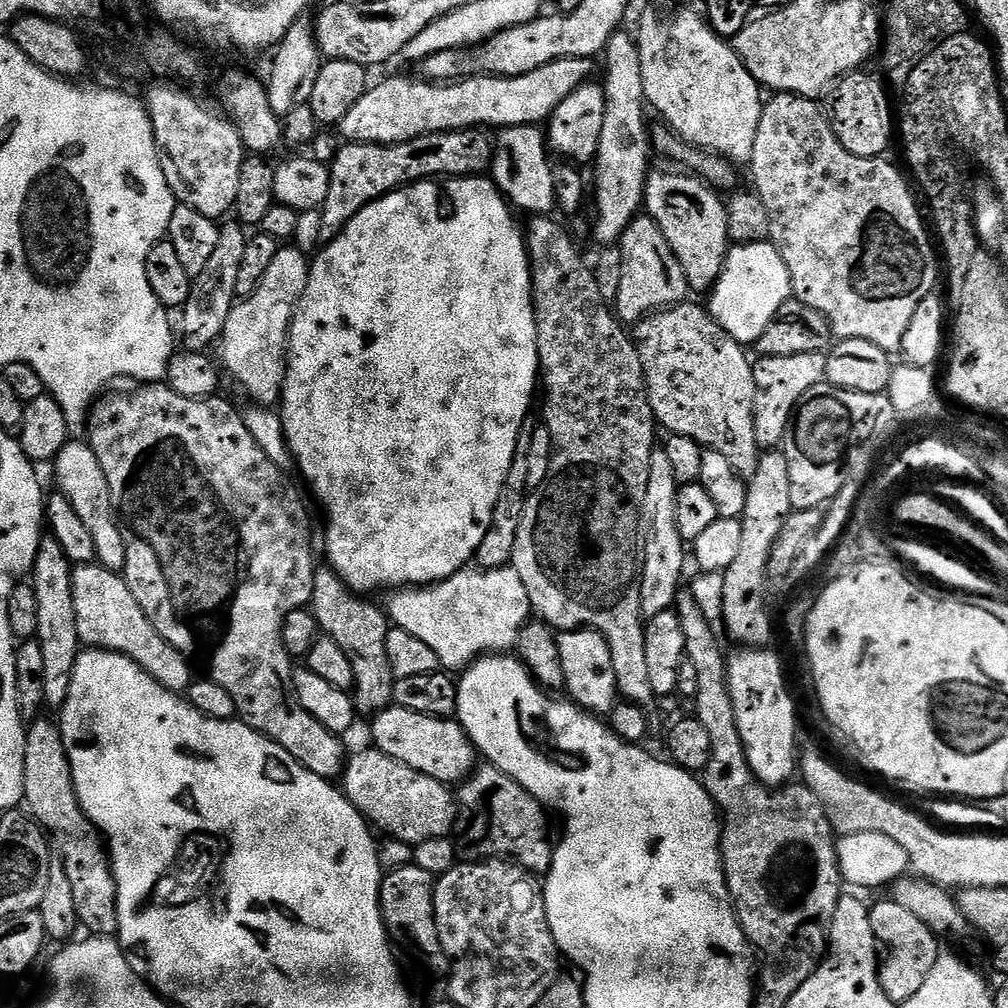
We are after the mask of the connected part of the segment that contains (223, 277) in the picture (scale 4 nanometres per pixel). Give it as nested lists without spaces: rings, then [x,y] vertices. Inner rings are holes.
[[[231,222],[232,224],[220,224],[220,233],[218,234],[218,242],[214,249],[214,255],[206,261],[206,267],[202,270],[202,274],[194,277],[192,289],[190,290],[190,298],[186,298],[182,309],[180,324],[178,320],[178,328],[184,331],[183,347],[190,352],[204,352],[212,343],[219,341],[224,335],[224,327],[226,326],[226,318],[230,318],[230,310],[232,305],[236,303],[238,297],[238,270],[242,266],[242,258],[246,255],[246,242],[249,233],[246,231],[245,225],[239,222]]]

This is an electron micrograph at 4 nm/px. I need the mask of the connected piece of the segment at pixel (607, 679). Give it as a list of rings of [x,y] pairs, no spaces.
[[[573,628],[564,630],[556,637],[558,655],[562,658],[564,675],[563,691],[573,704],[593,714],[607,714],[618,703],[614,658],[610,658],[610,646],[606,638],[595,628]]]

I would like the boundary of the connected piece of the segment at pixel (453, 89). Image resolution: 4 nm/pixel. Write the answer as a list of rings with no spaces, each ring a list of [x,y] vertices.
[[[562,58],[546,66],[538,66],[538,70],[530,70],[530,74],[521,76],[477,74],[447,82],[433,82],[427,78],[415,80],[412,76],[392,76],[381,84],[373,83],[368,91],[362,94],[362,98],[354,102],[354,107],[347,112],[346,118],[340,120],[338,132],[345,141],[353,144],[401,144],[414,138],[422,138],[426,134],[462,132],[477,126],[487,126],[492,130],[527,124],[540,126],[552,117],[554,110],[558,110],[558,106],[572,93],[573,88],[579,88],[581,84],[593,79],[592,66],[592,60]]]

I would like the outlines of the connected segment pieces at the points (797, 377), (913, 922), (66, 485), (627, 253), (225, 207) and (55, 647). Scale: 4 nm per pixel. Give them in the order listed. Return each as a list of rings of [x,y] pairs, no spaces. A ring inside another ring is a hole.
[[[824,352],[790,354],[789,356],[760,356],[754,370],[754,438],[757,449],[776,450],[784,443],[788,423],[796,403],[816,384],[825,383],[827,355]]]
[[[884,898],[870,908],[870,926],[876,935],[876,943],[882,949],[882,959],[879,961],[880,978],[888,995],[897,1006],[903,1005],[904,1001],[914,998],[922,987],[922,982],[934,970],[934,962],[938,955],[936,948],[937,937],[932,929],[927,928],[922,918],[910,914],[906,906],[898,906],[891,898]]]
[[[69,439],[56,455],[54,461],[56,484],[60,487],[57,489],[59,495],[65,496],[70,502],[70,506],[74,506],[78,518],[82,518],[82,523],[86,526],[90,538],[94,540],[96,560],[100,567],[108,568],[112,572],[123,573],[126,562],[124,533],[112,506],[106,474],[102,474],[102,466],[94,454],[92,445],[83,439],[80,440]]]
[[[637,215],[620,236],[618,247],[622,254],[622,282],[614,298],[614,311],[625,325],[635,325],[650,312],[670,308],[689,299],[686,274],[682,274],[682,266],[678,258],[674,258],[674,250],[670,250],[666,234],[658,230],[651,216]]]
[[[156,82],[156,85],[149,90],[148,96],[146,95],[146,107],[148,110],[148,116],[152,120],[152,133],[156,139],[156,149],[160,155],[160,161],[162,162],[162,174],[166,174],[166,182],[170,186],[170,190],[175,194],[179,203],[190,206],[194,210],[198,210],[198,214],[206,214],[211,220],[219,221],[220,216],[224,216],[233,211],[236,206],[236,199],[238,198],[238,173],[242,171],[242,162],[246,155],[246,149],[242,138],[238,134],[238,130],[233,126],[232,121],[228,119],[227,115],[218,107],[212,100],[203,100],[200,96],[195,96],[192,92],[187,92],[187,87],[181,86],[176,82]]]
[[[41,539],[38,558],[30,573],[34,598],[38,598],[38,630],[34,638],[42,646],[44,702],[49,709],[52,707],[55,710],[64,707],[70,690],[70,678],[74,674],[74,662],[82,651],[72,601],[73,567],[72,561],[66,558],[62,546],[58,546],[56,540]]]

